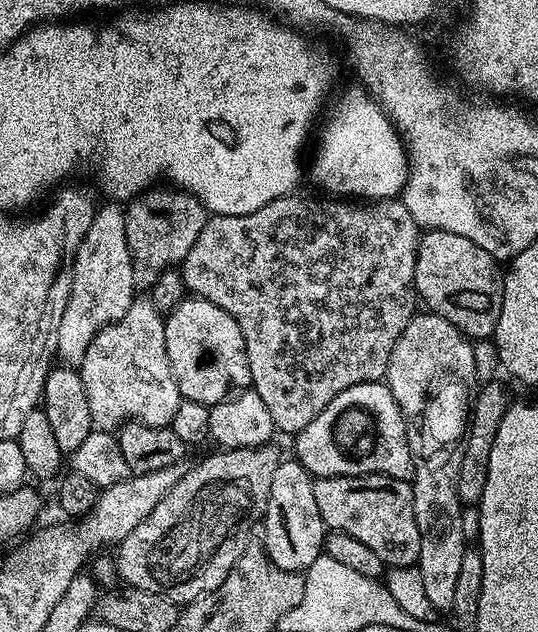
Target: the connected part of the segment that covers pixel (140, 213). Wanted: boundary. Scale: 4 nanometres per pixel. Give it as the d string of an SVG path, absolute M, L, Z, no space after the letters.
M153 186L134 196L124 209L127 246L133 263L133 283L138 289L152 289L153 283L168 268L180 265L187 250L195 246L199 230L208 222L210 213L189 192L176 186Z

